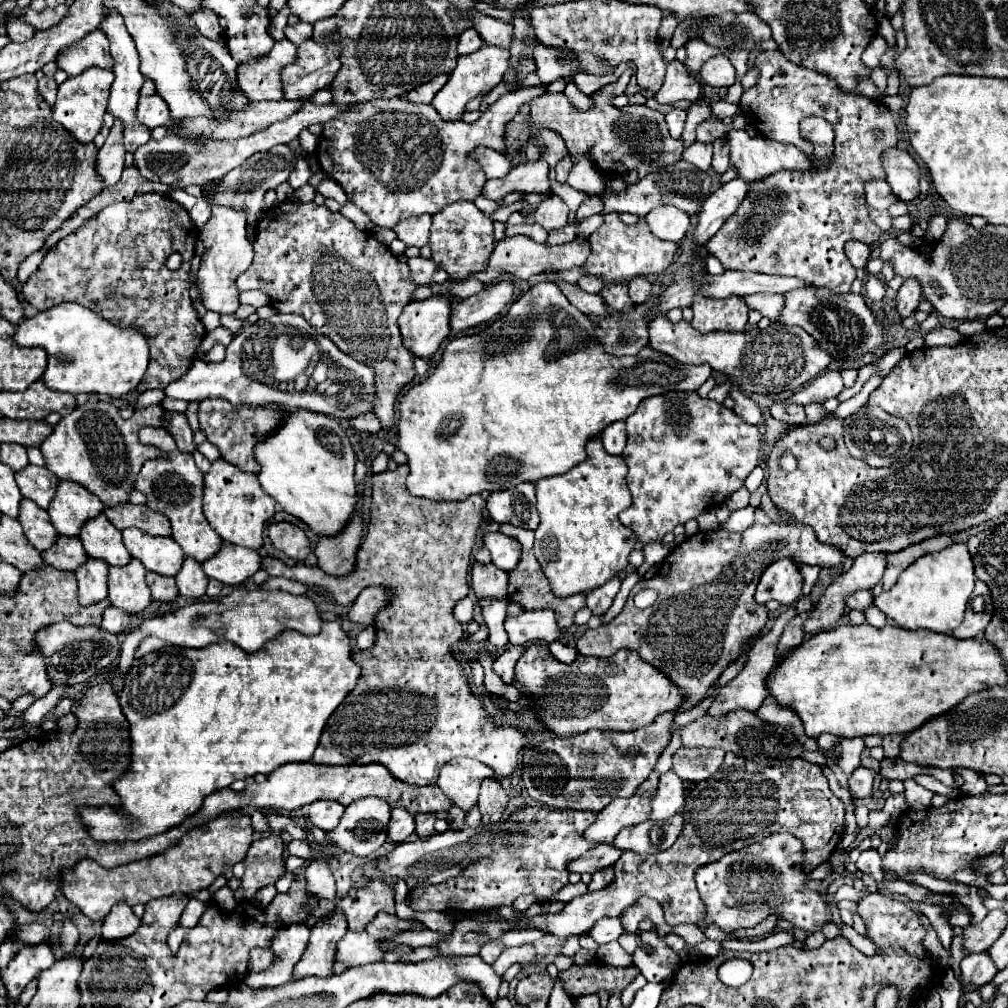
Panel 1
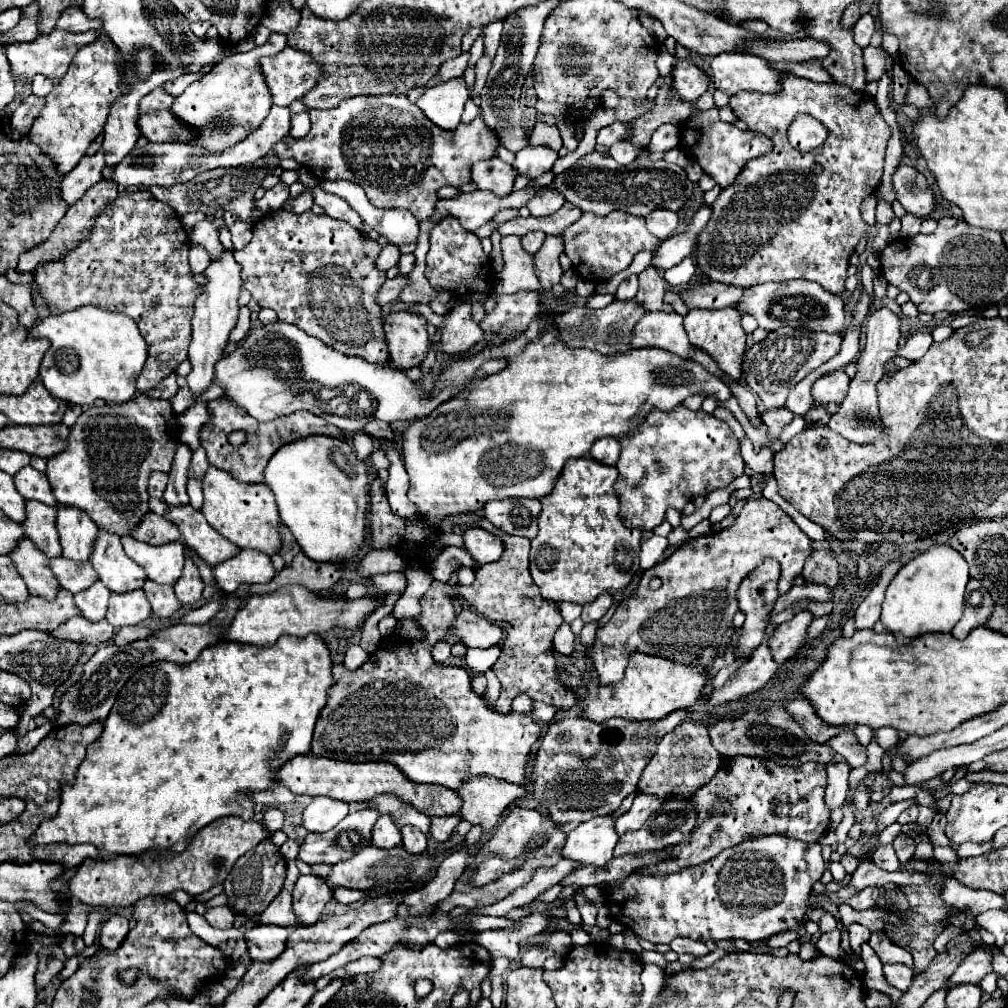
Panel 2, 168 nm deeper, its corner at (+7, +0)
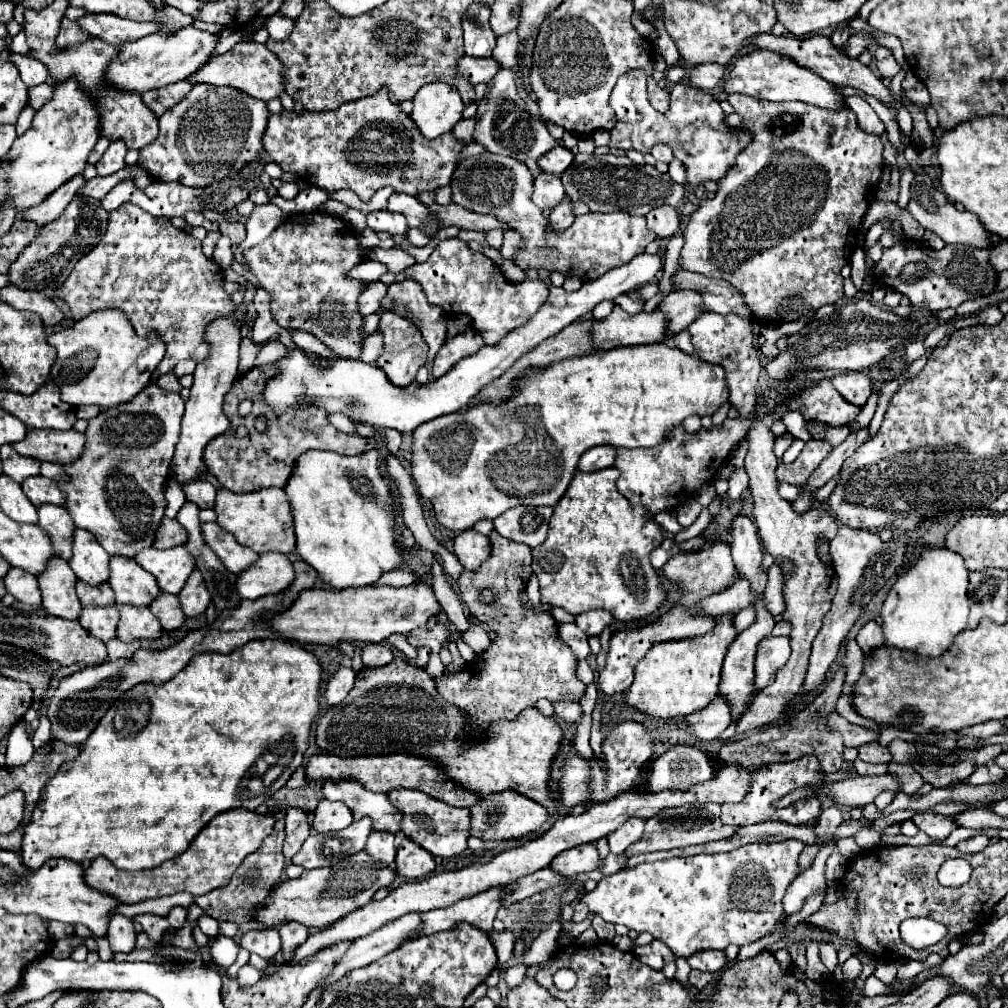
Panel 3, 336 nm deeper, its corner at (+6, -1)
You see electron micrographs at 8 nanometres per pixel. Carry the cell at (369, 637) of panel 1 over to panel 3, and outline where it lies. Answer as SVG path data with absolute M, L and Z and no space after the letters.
M339 667L339 671L327 683L327 691L325 691L327 703L329 705L341 703L347 697L347 693L353 689L353 681L355 681L353 667Z

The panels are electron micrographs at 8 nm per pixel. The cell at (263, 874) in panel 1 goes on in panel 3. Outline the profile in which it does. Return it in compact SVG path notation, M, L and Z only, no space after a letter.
M257 849L245 857L243 865L239 865L239 869L231 877L229 885L219 887L207 895L195 897L195 903L207 915L211 915L219 921L233 921L237 925L249 925L253 921L253 913L263 905L265 897L269 897L269 893L275 889L275 885L279 885L283 881L283 871L285 871L283 853L275 853L275 851L265 853L265 851Z

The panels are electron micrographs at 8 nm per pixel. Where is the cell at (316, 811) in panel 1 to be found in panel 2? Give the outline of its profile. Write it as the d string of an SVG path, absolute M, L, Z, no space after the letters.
M328 796L312 798L312 802L304 810L304 828L308 832L328 832L340 820L344 820L350 812L348 802L332 800Z

